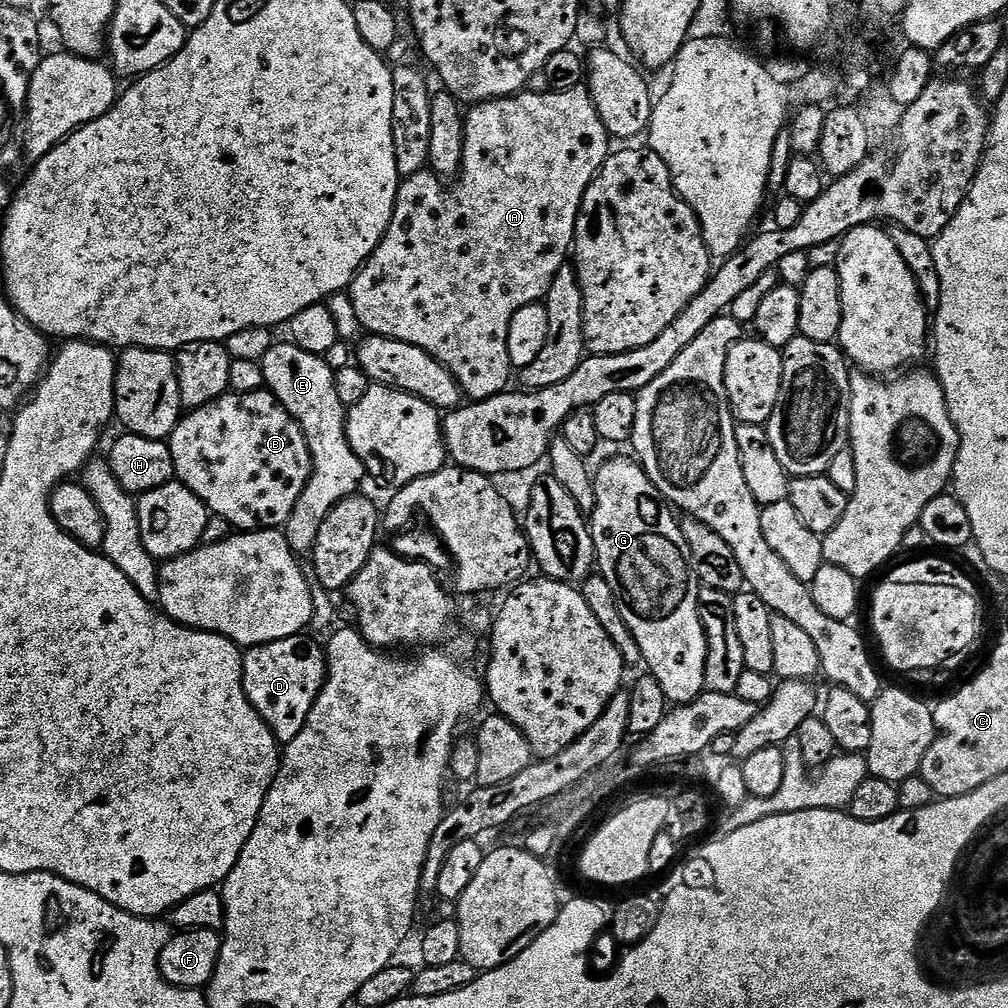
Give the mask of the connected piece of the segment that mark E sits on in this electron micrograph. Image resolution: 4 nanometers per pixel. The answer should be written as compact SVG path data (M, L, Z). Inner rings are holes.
M276 342L262 363L267 391L274 393L280 405L300 423L310 446L312 473L306 482L306 490L302 490L302 498L298 498L298 506L294 506L294 514L290 514L282 529L293 552L308 554L318 542L318 530L322 530L326 514L347 496L357 495L359 488L356 487L366 480L364 464L348 441L346 409L334 390L336 374L326 366L323 356L310 354L291 342Z

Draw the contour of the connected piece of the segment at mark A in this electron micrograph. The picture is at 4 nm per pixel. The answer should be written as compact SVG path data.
M581 86L574 90L554 92L532 92L525 90L515 96L507 96L501 100L487 100L484 104L473 104L467 109L464 118L464 157L458 179L449 186L431 170L423 170L413 176L401 179L400 189L394 202L394 214L390 218L390 226L386 234L378 242L374 254L356 271L350 287L348 297L354 302L354 314L358 314L361 329L367 330L374 336L398 338L402 342L410 342L426 354L430 354L458 382L461 393L469 401L475 402L496 396L509 387L508 379L513 379L514 369L510 362L508 349L508 335L510 334L510 318L522 310L522 306L543 301L550 290L550 282L554 282L554 274L565 267L567 258L574 248L576 238L576 219L584 201L584 195L592 179L600 172L600 167L610 155L610 137L604 128L602 118L598 118L598 110L592 101L592 95L587 87Z

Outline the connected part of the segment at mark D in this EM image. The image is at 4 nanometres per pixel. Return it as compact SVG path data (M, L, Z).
M301 634L298 636L291 636L290 638L282 638L278 642L259 644L258 646L247 649L247 651L244 652L244 689L246 690L246 694L250 698L250 702L254 706L254 710L258 710L258 714L264 719L268 729L275 734L277 741L284 746L287 746L294 738L298 738L298 734L306 726L306 722L310 718L310 710L314 706L314 702L318 698L318 694L324 688L324 679L328 676L328 657L325 649L321 647L321 645L319 648L314 641L307 640L306 637L307 635Z

